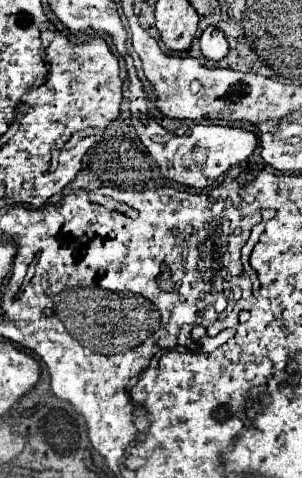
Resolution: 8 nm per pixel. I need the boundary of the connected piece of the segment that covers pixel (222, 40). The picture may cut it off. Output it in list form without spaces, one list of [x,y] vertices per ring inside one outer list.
[[[208,27],[200,37],[200,49],[202,49],[202,55],[206,59],[220,61],[228,53],[228,41],[226,41],[226,37],[224,37],[224,33],[220,29]]]

